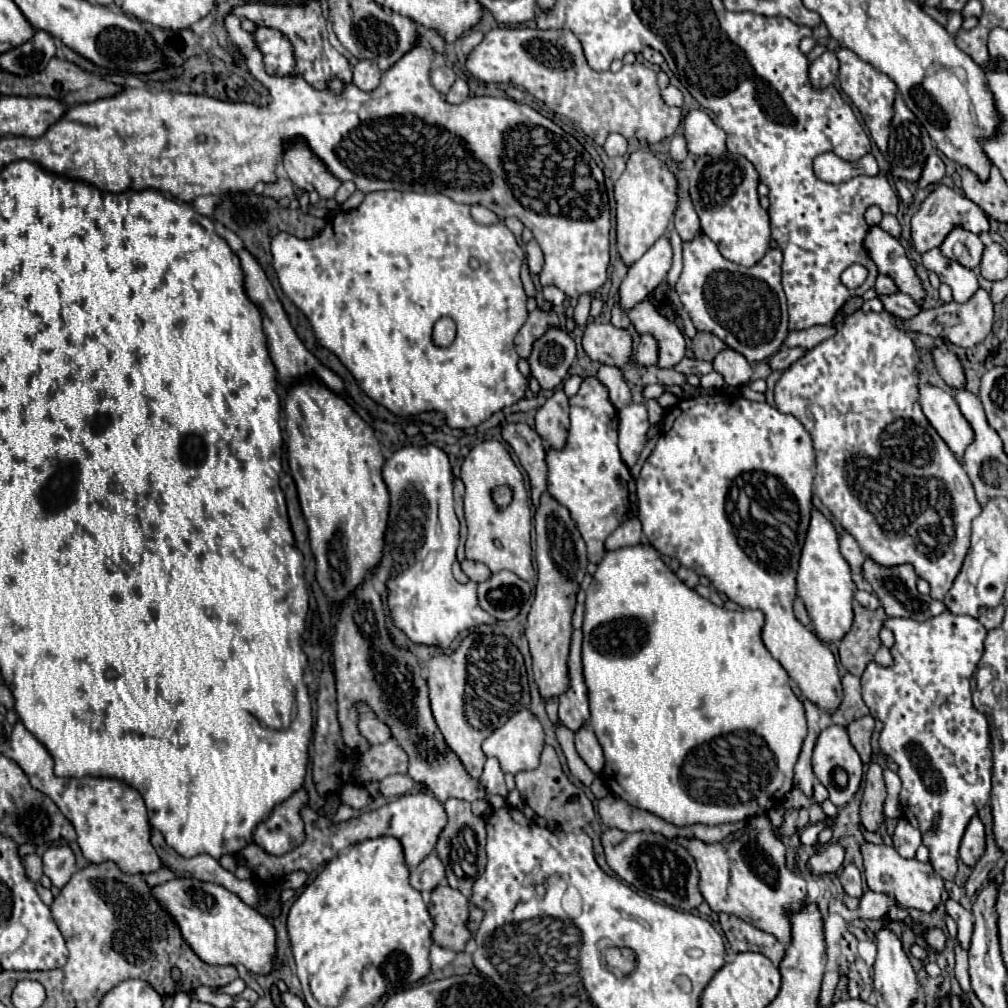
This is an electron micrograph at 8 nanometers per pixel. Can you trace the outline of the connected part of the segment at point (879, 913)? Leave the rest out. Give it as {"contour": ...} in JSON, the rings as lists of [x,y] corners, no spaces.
{"contour":[[[872,891],[865,892],[860,904],[856,910],[848,910],[842,902],[830,904],[830,912],[838,912],[840,916],[844,916],[844,920],[852,921],[855,919],[878,919],[884,916],[893,906],[895,901],[885,895]]]}

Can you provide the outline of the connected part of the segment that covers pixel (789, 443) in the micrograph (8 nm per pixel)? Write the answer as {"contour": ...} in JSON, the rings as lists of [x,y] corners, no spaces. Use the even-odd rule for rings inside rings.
{"contour":[[[718,394],[680,400],[666,412],[666,418],[662,420],[662,436],[648,460],[642,464],[640,476],[636,480],[638,518],[642,522],[644,536],[648,536],[648,542],[660,554],[676,558],[682,566],[692,568],[698,576],[706,576],[718,592],[724,592],[732,602],[740,604],[742,608],[762,610],[766,616],[762,628],[762,642],[766,644],[770,654],[798,684],[804,698],[808,698],[818,710],[834,714],[842,704],[842,684],[836,660],[830,648],[822,640],[818,640],[812,630],[804,628],[792,612],[792,602],[796,596],[794,578],[798,568],[798,556],[804,546],[812,512],[812,480],[816,474],[816,462],[814,448],[810,446],[810,434],[802,428],[802,424],[794,416],[782,414],[766,402],[760,404],[742,396]],[[742,476],[744,492],[750,498],[752,518],[776,528],[792,544],[792,562],[784,564],[782,570],[776,570],[772,562],[764,562],[762,558],[752,560],[752,556],[748,556],[738,544],[738,538],[732,536],[732,524],[726,514],[726,496],[730,484]]]}

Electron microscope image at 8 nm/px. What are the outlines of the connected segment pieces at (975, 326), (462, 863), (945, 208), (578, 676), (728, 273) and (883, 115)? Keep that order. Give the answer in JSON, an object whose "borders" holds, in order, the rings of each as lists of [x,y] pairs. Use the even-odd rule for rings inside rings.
{"borders":[[[[980,288],[966,304],[950,302],[950,304],[942,304],[940,308],[920,310],[916,316],[904,320],[904,328],[912,332],[920,332],[920,334],[930,334],[930,336],[938,336],[938,332],[946,332],[946,340],[950,340],[954,346],[974,348],[978,342],[982,342],[990,334],[992,318],[994,318],[994,312],[992,312],[990,296]]],[[[450,798],[442,806],[448,814],[448,822],[446,822],[444,830],[440,832],[436,852],[438,852],[438,858],[442,860],[444,868],[446,868],[446,880],[450,884],[450,888],[466,892],[474,886],[474,882],[478,880],[478,876],[482,876],[482,872],[486,868],[486,850],[484,850],[486,828],[484,828],[484,820],[480,816],[472,814],[470,802],[466,802],[466,800]]],[[[940,184],[918,208],[918,212],[912,216],[912,244],[916,248],[918,254],[924,254],[932,248],[938,248],[942,244],[942,240],[946,238],[946,234],[950,232],[950,228],[954,226],[962,226],[974,234],[982,234],[988,232],[990,222],[988,216],[982,212],[982,208],[978,208],[978,204],[974,204],[972,200],[968,200],[964,194],[956,194],[952,188]]],[[[574,629],[570,656],[568,656],[568,690],[560,694],[562,698],[560,698],[560,708],[558,708],[558,718],[570,730],[578,730],[588,720],[588,690],[584,684],[582,660],[580,660],[582,641],[582,630]]],[[[698,234],[692,242],[684,242],[684,268],[674,290],[696,330],[716,334],[748,362],[760,362],[778,352],[788,334],[788,310],[780,284],[780,264],[782,252],[768,250],[752,268],[738,266],[726,260],[706,234]]],[[[840,48],[836,52],[838,56],[838,62],[840,62],[840,88],[850,96],[850,100],[854,102],[854,106],[860,110],[872,138],[876,140],[878,148],[882,152],[886,152],[886,144],[888,144],[888,130],[890,130],[890,120],[894,116],[894,98],[896,98],[896,84],[888,78],[888,76],[882,76],[880,72],[876,72],[868,62],[864,62],[862,58],[858,58],[852,50],[848,48]]]]}

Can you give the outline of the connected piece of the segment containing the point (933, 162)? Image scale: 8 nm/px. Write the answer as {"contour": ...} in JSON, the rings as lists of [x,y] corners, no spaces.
{"contour":[[[934,152],[928,156],[926,160],[926,166],[924,166],[924,172],[920,176],[920,180],[916,182],[918,188],[926,188],[930,184],[936,184],[944,178],[944,162],[940,160],[940,156]]]}

